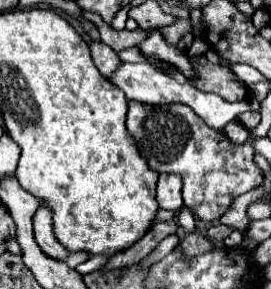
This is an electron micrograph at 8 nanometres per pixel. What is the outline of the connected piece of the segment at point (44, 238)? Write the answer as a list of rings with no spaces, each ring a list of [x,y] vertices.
[[[40,207],[34,215],[34,237],[36,237],[36,243],[40,245],[40,249],[52,257],[52,259],[58,259],[58,261],[64,261],[68,267],[76,267],[80,263],[84,263],[90,255],[84,253],[84,251],[76,251],[76,253],[70,253],[68,249],[64,249],[56,237],[54,237],[54,231],[52,231],[52,213],[46,209],[46,207]]]

